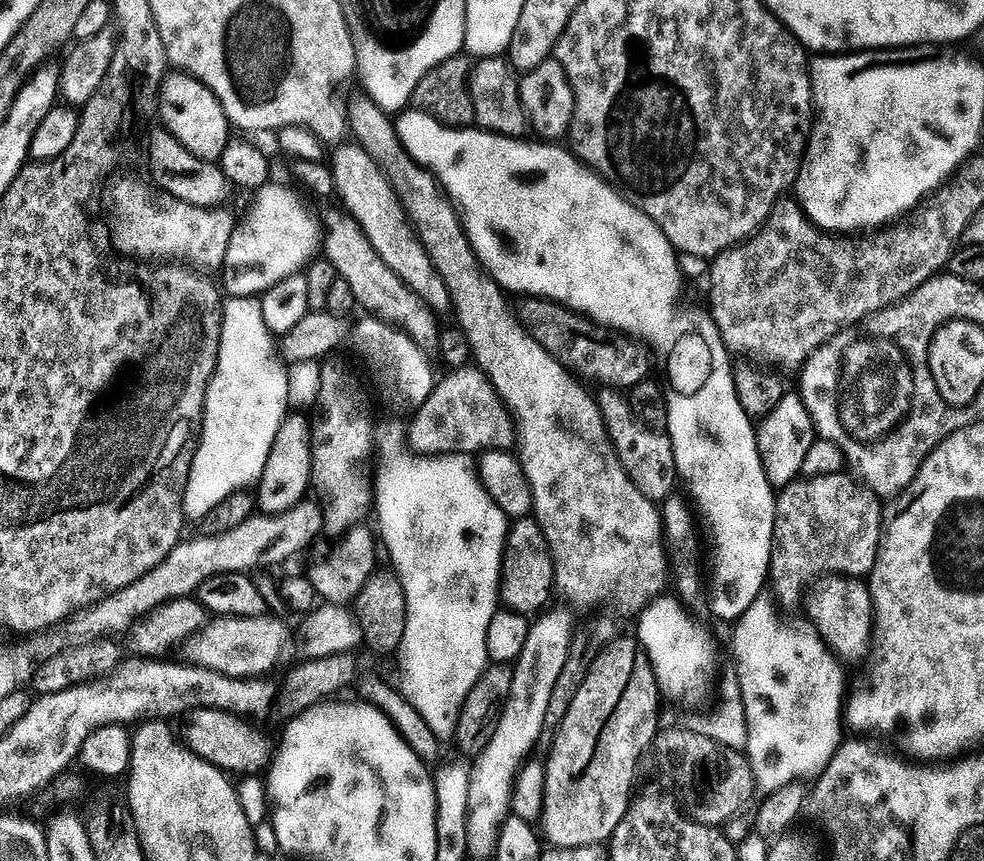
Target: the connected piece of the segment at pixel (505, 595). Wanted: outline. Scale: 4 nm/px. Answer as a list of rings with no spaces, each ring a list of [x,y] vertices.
[[[535,517],[517,519],[509,527],[507,546],[504,548],[503,570],[500,575],[503,607],[527,618],[539,615],[549,605],[547,602],[555,584],[555,564],[541,527]]]

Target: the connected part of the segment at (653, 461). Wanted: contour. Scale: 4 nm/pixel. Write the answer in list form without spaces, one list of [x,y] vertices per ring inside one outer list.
[[[604,390],[598,396],[600,415],[604,418],[604,427],[608,429],[608,438],[616,449],[616,457],[626,470],[630,482],[642,490],[642,494],[653,502],[663,502],[677,491],[678,473],[672,440],[663,431],[651,428],[637,417],[632,401],[623,391]]]

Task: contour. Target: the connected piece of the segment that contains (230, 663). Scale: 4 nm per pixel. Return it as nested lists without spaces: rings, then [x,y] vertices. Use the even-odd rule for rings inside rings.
[[[266,614],[254,619],[219,617],[215,621],[216,625],[207,627],[202,634],[206,646],[205,667],[240,679],[267,675],[266,672],[277,666],[290,642],[287,626],[282,621],[270,617]]]

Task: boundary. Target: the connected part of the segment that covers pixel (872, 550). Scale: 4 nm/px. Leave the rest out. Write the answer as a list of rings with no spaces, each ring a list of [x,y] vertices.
[[[848,474],[813,479],[808,486],[789,486],[776,497],[776,537],[770,573],[772,592],[778,588],[788,588],[792,568],[800,568],[800,572],[820,572],[820,568],[824,568],[836,578],[868,578],[864,576],[877,571],[882,533],[886,528],[885,521],[880,521],[881,501]]]

